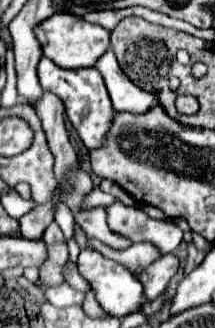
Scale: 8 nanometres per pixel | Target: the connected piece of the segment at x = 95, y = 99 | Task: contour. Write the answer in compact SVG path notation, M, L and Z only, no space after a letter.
M42 57L38 63L38 79L40 79L40 85L44 91L50 91L62 99L62 103L66 107L66 115L68 115L70 123L74 125L74 129L78 131L84 145L88 149L102 147L104 137L106 137L110 123L114 119L114 107L112 107L112 101L110 101L108 91L104 87L102 75L98 71L94 71L94 67L62 69L54 61L50 61L48 57Z

